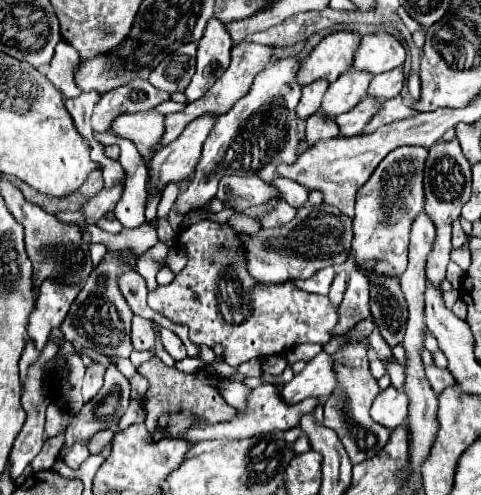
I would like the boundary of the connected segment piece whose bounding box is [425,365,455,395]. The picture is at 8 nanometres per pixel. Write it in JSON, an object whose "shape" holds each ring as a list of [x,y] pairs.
{"shape":[[[431,365],[431,367],[427,367],[425,373],[429,375],[429,383],[431,383],[431,387],[437,391],[437,395],[443,393],[447,387],[455,385],[455,379],[453,379],[453,375],[449,373],[449,369],[439,369],[439,367]]]}

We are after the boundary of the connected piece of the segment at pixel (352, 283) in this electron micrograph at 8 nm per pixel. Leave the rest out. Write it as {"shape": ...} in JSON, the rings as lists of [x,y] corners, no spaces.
{"shape":[[[353,267],[343,303],[339,307],[339,321],[331,335],[347,333],[353,323],[357,323],[357,317],[369,317],[369,283],[367,277]]]}

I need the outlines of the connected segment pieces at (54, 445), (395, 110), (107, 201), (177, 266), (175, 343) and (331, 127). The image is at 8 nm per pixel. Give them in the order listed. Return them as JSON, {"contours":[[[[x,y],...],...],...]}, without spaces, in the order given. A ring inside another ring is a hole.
{"contours":[[[[65,429],[59,431],[55,437],[51,437],[51,439],[45,441],[41,453],[33,459],[33,471],[39,473],[39,471],[51,469],[51,465],[55,463],[55,457],[57,457],[59,449],[63,447],[63,443],[65,443]]],[[[397,95],[389,101],[385,101],[381,105],[381,111],[367,123],[365,127],[365,133],[373,133],[377,131],[381,125],[387,125],[387,123],[395,123],[395,121],[401,121],[401,119],[409,119],[409,117],[415,117],[417,111],[413,107],[407,107],[403,103],[403,99]]],[[[117,185],[113,189],[103,189],[99,195],[95,195],[85,207],[83,213],[87,217],[87,223],[97,223],[107,211],[113,211],[117,201],[121,199],[123,193],[123,185]]],[[[171,248],[171,251],[167,255],[166,262],[174,274],[178,274],[187,263],[187,255],[182,251],[175,251],[175,248]]],[[[159,327],[159,339],[161,339],[165,351],[167,351],[175,361],[187,357],[187,349],[185,349],[183,341],[181,341],[173,331],[169,331],[169,329],[165,329],[165,327]]],[[[317,111],[309,119],[305,119],[305,139],[309,147],[313,147],[321,139],[335,139],[335,137],[339,137],[339,127],[333,117],[327,117],[325,113]]]]}

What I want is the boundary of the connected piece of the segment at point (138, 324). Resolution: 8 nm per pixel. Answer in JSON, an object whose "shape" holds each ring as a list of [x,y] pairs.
{"shape":[[[143,317],[133,319],[133,331],[131,331],[131,341],[137,351],[151,351],[155,345],[155,331],[153,331],[153,321],[147,321]]]}

